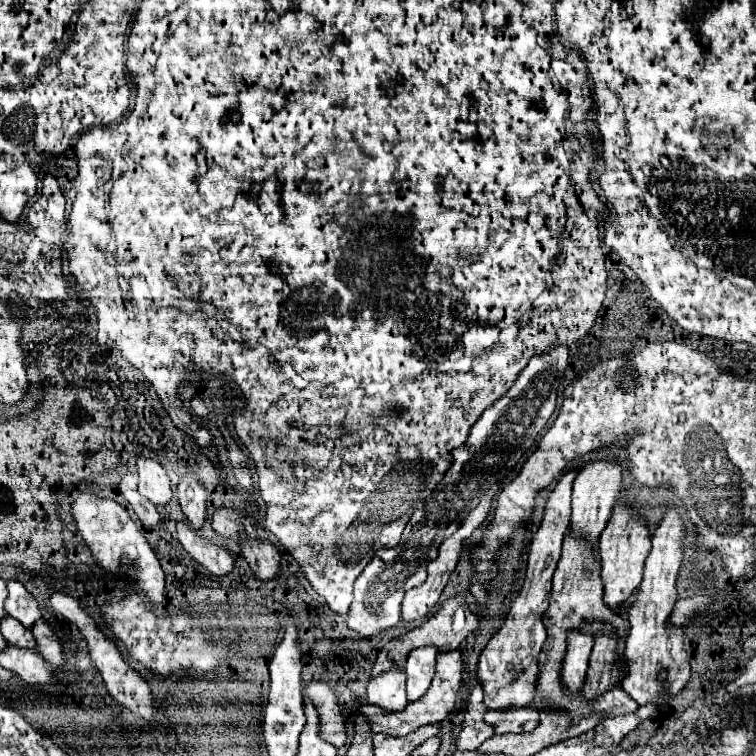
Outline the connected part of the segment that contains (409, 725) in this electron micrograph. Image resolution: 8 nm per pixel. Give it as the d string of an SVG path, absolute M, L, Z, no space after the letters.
M452 650L452 652L440 652L438 660L436 660L436 674L432 680L430 690L416 702L410 702L402 712L386 712L378 706L366 704L360 706L358 712L364 714L370 730L376 734L386 734L386 736L406 736L414 730L418 730L420 726L428 726L428 724L438 724L442 722L456 706L456 696L460 692L460 674L464 672L464 662L460 658L460 650Z

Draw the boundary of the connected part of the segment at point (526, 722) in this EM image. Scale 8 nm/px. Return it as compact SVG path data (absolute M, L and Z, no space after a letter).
M510 708L510 710L488 710L484 722L494 726L494 734L520 734L530 732L538 724L538 710L534 708Z

